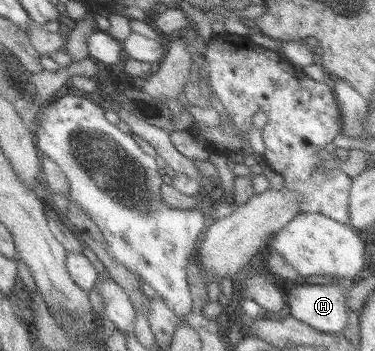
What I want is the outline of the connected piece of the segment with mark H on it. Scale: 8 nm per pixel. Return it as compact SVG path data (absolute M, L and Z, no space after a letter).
M297 286L287 298L285 313L317 332L341 334L348 313L345 299L337 286Z

